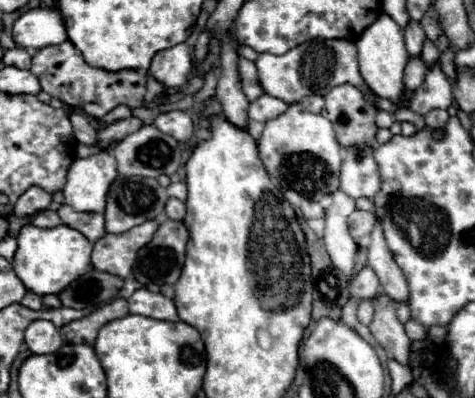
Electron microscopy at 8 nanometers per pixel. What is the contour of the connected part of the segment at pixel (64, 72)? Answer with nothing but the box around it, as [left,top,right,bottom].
[31,40,147,120]

